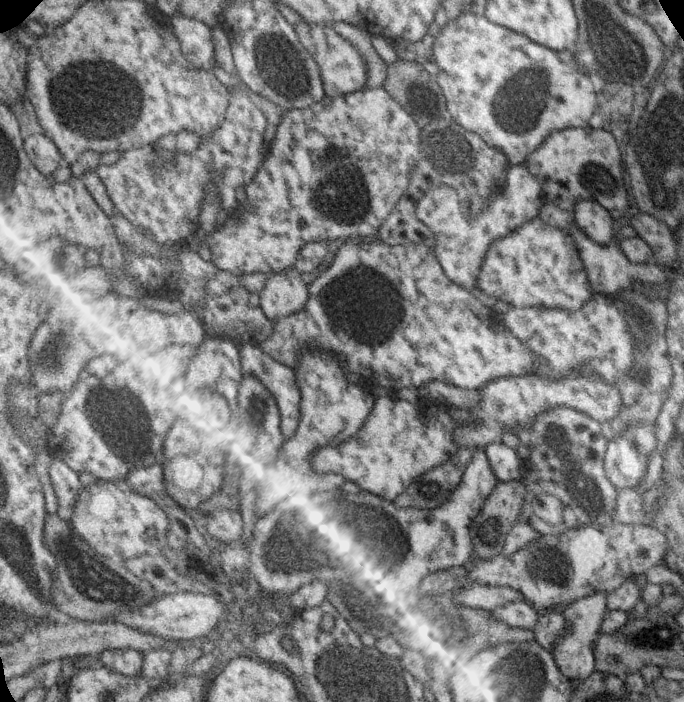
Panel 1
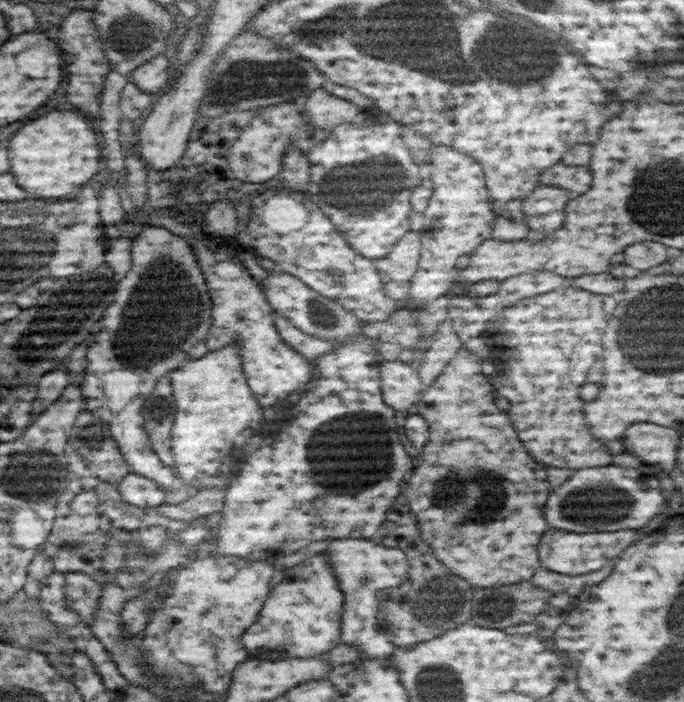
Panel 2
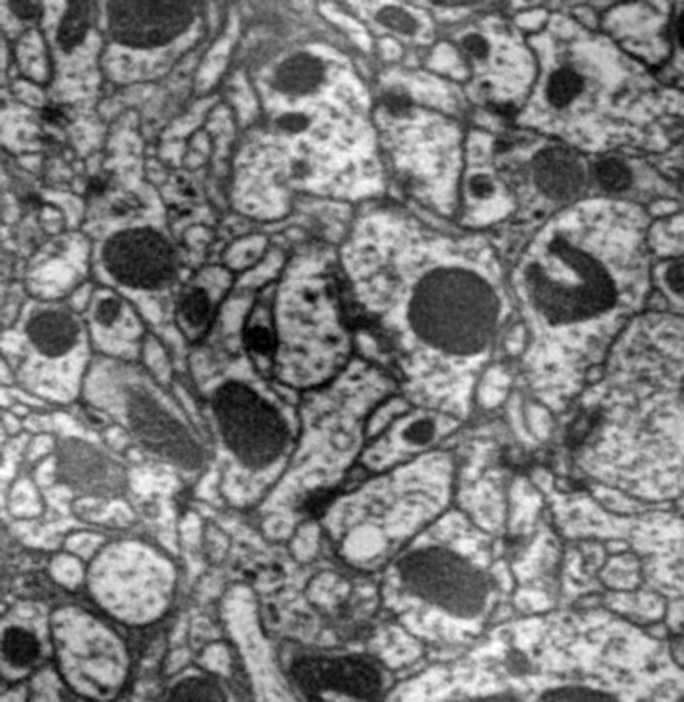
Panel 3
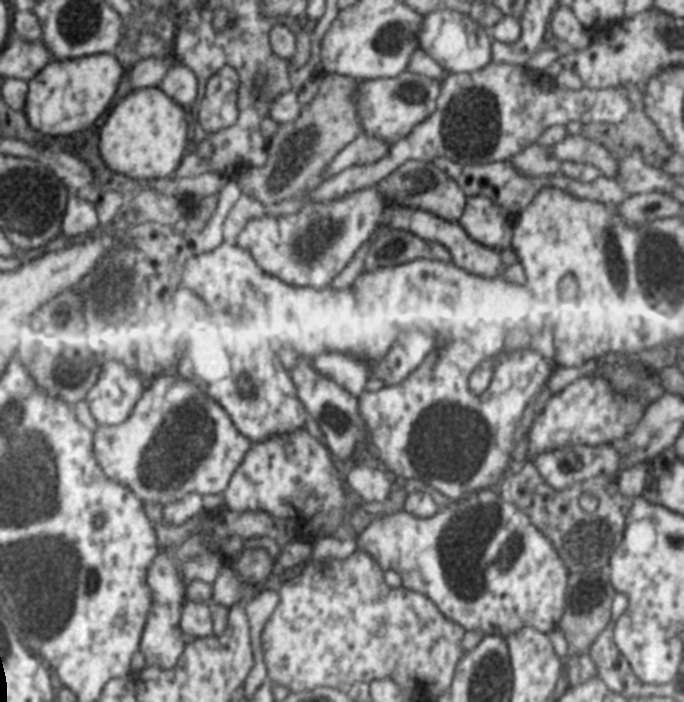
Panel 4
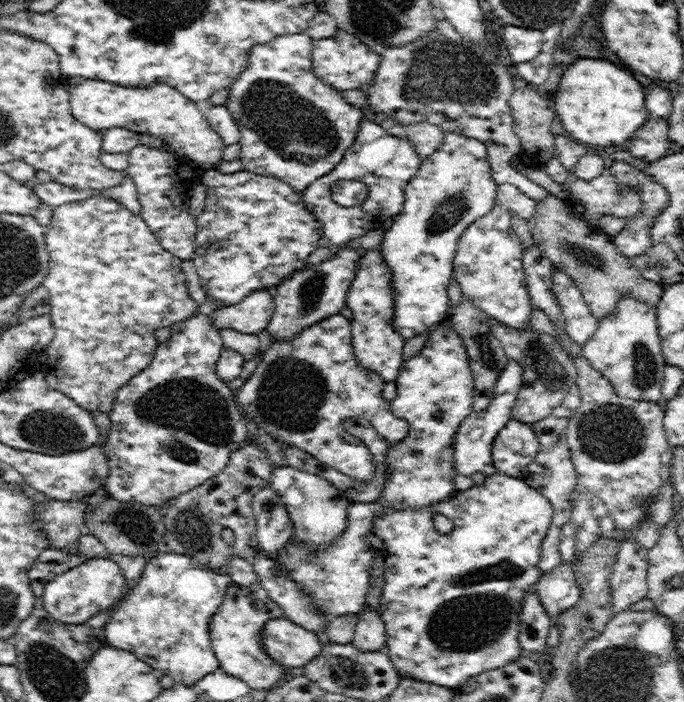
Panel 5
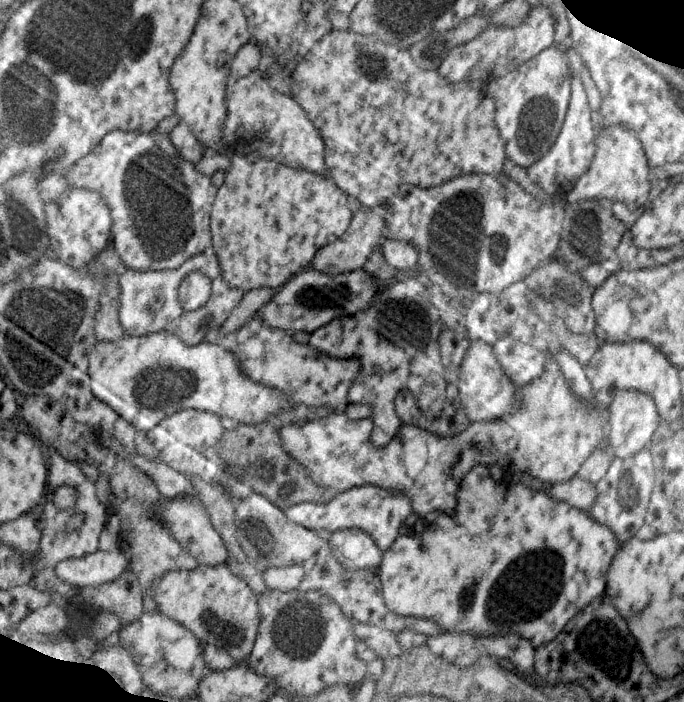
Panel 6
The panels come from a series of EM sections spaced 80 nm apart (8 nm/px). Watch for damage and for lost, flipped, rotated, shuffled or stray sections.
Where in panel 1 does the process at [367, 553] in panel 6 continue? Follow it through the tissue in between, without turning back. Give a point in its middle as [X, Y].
[503, 460]

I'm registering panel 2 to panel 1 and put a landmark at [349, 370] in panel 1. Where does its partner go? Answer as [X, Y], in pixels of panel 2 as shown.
[302, 408]

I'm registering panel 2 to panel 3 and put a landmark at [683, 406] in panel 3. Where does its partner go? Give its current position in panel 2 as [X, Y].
[587, 379]

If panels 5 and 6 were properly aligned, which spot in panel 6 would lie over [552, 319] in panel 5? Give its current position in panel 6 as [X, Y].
[222, 527]

